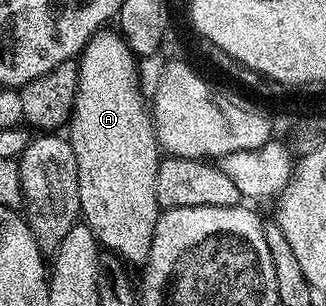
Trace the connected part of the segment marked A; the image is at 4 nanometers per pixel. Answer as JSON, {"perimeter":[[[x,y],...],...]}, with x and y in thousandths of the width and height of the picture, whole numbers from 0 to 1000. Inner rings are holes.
{"perimeter":[[[331,101],[288,108],[239,186],[245,252],[233,284],[233,330],[221,340],[215,402],[202,418],[202,448],[221,471],[227,516],[236,520],[239,634],[248,641],[245,706],[255,729],[279,745],[298,788],[340,833],[368,840],[396,866],[439,869],[460,830],[479,712],[497,690],[479,660],[472,621],[497,487],[479,461],[479,408],[466,402],[466,369],[448,350],[448,314],[442,327],[439,307],[429,304],[420,186],[365,101]]]}

